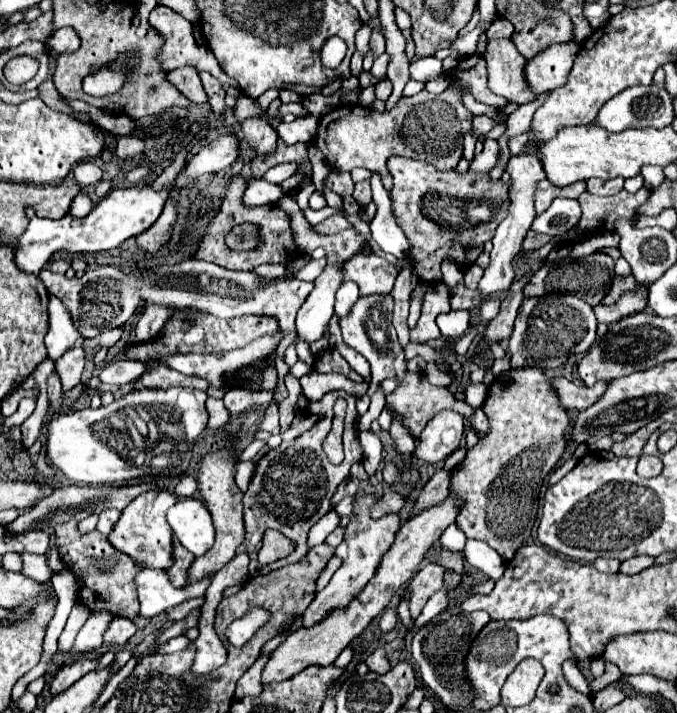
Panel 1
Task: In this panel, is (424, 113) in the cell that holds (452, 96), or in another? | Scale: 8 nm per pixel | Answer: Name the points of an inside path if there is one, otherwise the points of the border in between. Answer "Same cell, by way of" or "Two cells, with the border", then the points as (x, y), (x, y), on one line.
Same cell, by way of (438, 99)

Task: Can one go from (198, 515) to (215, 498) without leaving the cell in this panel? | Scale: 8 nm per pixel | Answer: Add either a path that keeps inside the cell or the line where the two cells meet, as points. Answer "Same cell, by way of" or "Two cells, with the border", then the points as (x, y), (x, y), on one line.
Two cells, with the border (195, 557), (201, 557), (204, 553), (207, 553), (208, 549), (211, 549), (215, 543), (215, 529), (212, 516), (203, 499)

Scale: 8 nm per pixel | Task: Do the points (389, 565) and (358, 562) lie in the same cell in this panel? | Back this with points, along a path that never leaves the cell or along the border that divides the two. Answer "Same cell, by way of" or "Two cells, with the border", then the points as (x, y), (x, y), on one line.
Two cells, with the border (331, 610), (347, 607), (348, 603), (364, 589), (368, 581), (372, 580), (377, 566), (380, 564), (380, 559), (392, 546), (396, 531), (401, 527)

